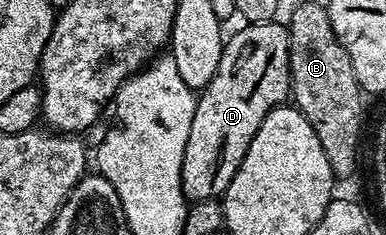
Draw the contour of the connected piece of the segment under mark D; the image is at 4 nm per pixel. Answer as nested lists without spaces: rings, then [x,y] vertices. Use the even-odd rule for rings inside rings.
[[[279,22],[270,24],[247,24],[243,26],[240,32],[235,32],[226,37],[223,53],[221,54],[221,62],[217,66],[217,74],[213,74],[213,78],[208,82],[206,88],[198,93],[195,102],[195,113],[193,114],[193,126],[189,126],[189,142],[185,142],[185,158],[181,162],[181,182],[183,183],[183,192],[187,195],[188,201],[196,200],[214,200],[222,197],[226,192],[229,182],[233,182],[233,174],[237,174],[237,170],[241,166],[241,162],[245,158],[245,154],[249,150],[249,142],[253,142],[253,134],[257,134],[257,130],[261,126],[261,122],[265,122],[265,118],[272,112],[274,108],[286,105],[291,95],[291,71],[289,70],[289,46],[291,45],[291,33],[286,27],[283,28]]]

